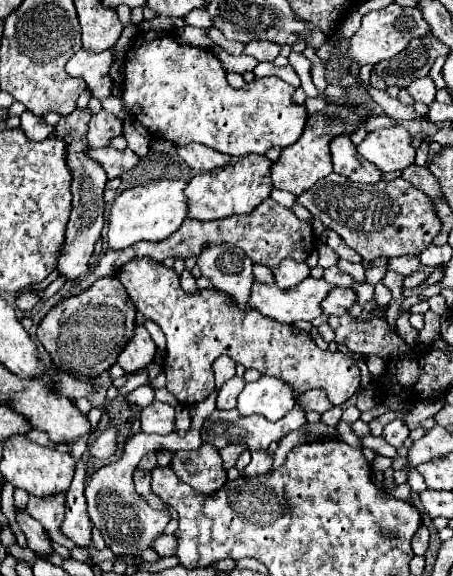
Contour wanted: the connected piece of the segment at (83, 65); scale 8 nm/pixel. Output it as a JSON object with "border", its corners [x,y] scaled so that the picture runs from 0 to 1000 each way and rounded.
{"border":[[[177,85],[146,113],[146,127],[159,134],[181,134],[203,158],[212,172],[230,172],[243,165],[247,155],[247,137],[238,130],[243,113],[252,106],[247,89],[225,89],[225,92],[199,92],[190,85]]]}

